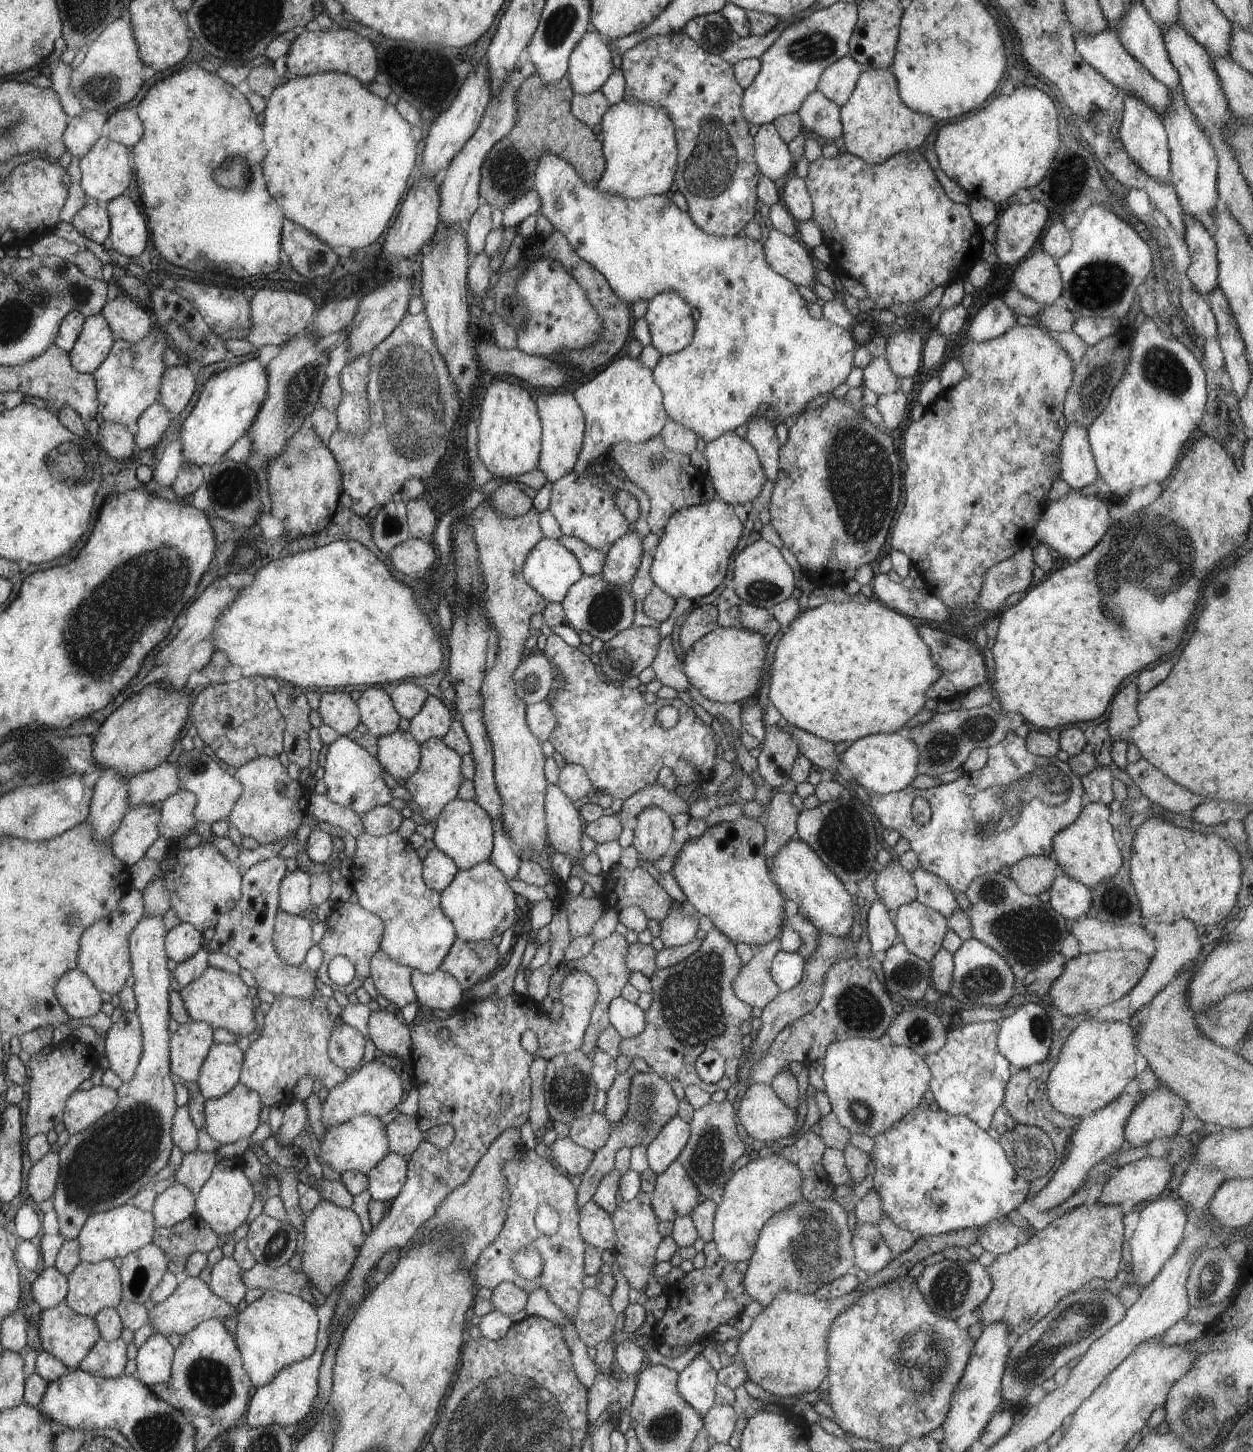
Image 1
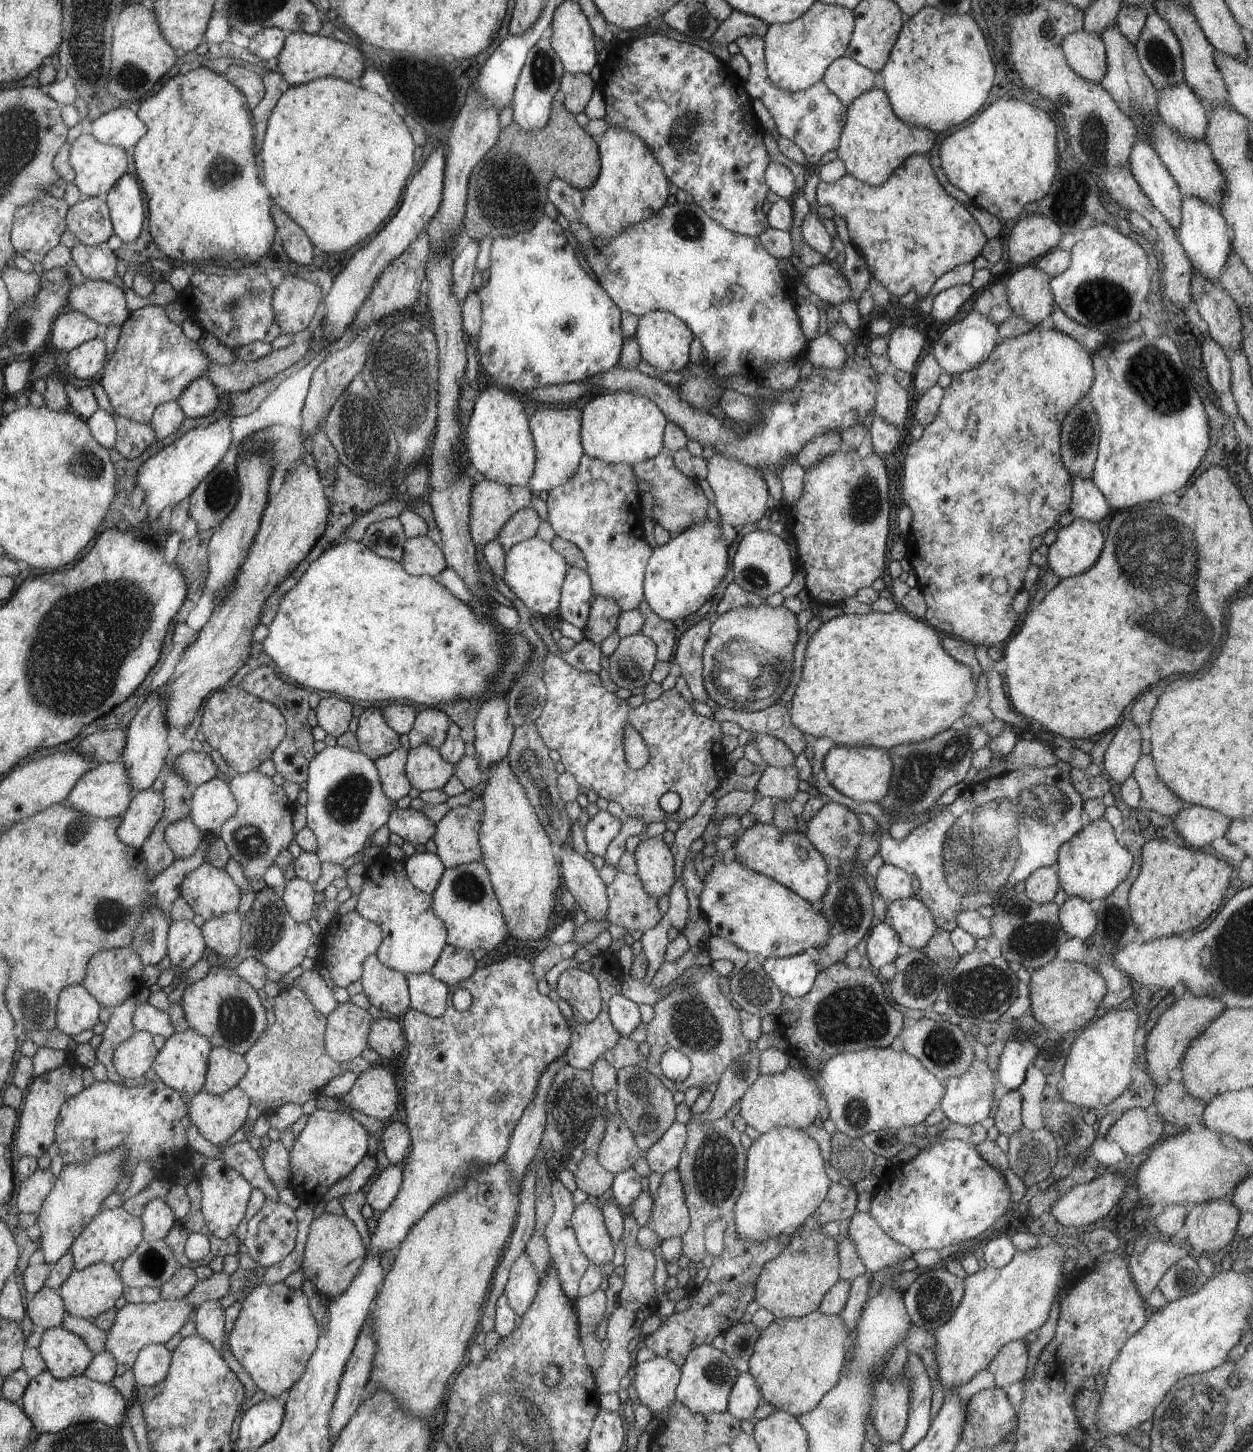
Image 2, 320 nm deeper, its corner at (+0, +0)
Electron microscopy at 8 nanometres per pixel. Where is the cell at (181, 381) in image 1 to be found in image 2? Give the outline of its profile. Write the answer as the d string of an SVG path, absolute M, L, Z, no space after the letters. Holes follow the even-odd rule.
M208 376L190 383L176 401L190 418L200 418L212 414L218 406L218 394L214 383L210 382Z

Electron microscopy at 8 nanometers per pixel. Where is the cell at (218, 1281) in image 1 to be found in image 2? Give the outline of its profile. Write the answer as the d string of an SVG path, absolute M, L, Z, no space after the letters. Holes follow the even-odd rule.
M206 1301L192 1314L192 1320L197 1324L196 1335L212 1342L218 1349L224 1346L226 1336L224 1311L218 1301Z

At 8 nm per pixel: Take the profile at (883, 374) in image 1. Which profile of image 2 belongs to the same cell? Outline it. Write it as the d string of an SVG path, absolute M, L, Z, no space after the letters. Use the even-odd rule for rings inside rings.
M893 370L878 376L878 392L875 398L874 416L882 417L899 430L904 428L910 412L910 393L903 389L893 377Z

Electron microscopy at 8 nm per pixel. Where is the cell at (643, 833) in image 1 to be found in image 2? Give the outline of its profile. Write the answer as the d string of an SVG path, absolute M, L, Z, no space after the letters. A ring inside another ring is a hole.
M663 835L643 836L634 853L637 877L642 888L658 900L666 898L675 883L674 858L664 842Z

